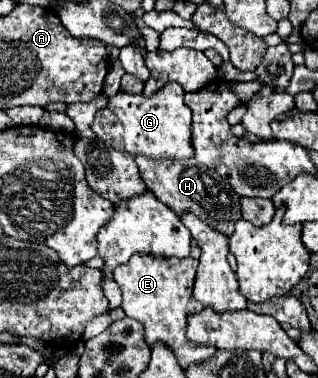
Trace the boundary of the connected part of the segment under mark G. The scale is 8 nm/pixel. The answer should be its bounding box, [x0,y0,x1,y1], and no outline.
[91,83,191,159]

